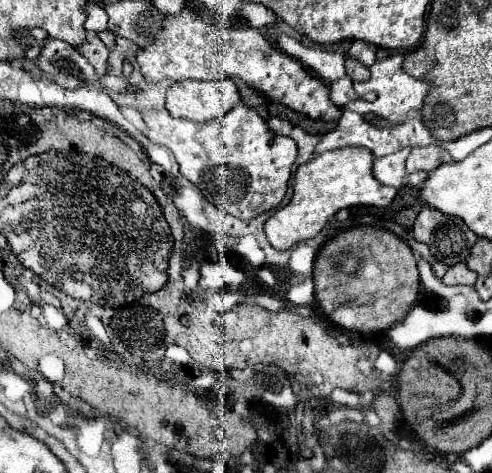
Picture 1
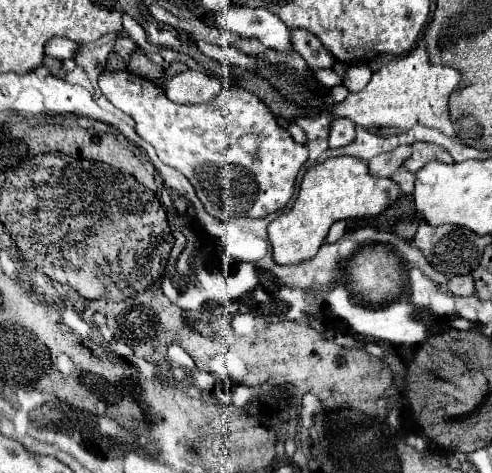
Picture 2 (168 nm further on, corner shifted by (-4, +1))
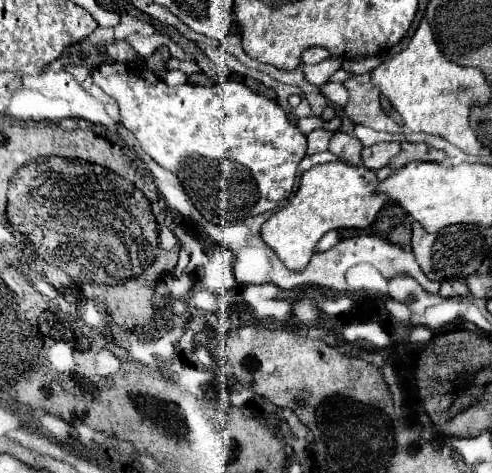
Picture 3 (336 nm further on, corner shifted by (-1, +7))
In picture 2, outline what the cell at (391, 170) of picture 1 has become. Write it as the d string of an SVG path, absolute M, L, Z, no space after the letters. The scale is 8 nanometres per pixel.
M398 146L396 150L390 150L386 154L378 154L368 162L370 174L372 176L392 176L410 154L412 154L410 146Z

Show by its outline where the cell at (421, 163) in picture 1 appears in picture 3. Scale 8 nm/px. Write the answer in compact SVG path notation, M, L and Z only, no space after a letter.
M403 142L401 144L401 152L391 160L391 168L397 170L409 162L415 162L415 160L431 160L431 162L445 162L445 152L443 150L437 150L437 148L431 148L427 144L411 144L411 142Z

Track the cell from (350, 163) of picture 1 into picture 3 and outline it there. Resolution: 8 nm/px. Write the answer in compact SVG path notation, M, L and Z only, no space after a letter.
M343 160L317 164L303 172L293 200L279 212L271 214L263 224L261 238L289 270L299 272L307 266L325 232L339 228L367 228L375 220L387 200L385 194L377 192L377 186L377 174L365 166L351 166Z

